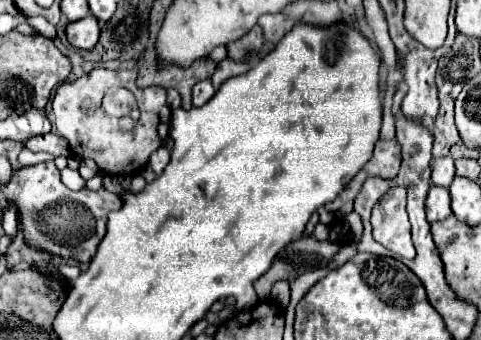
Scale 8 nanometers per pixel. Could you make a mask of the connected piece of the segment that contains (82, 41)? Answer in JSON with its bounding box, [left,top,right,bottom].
[65,16,99,52]

